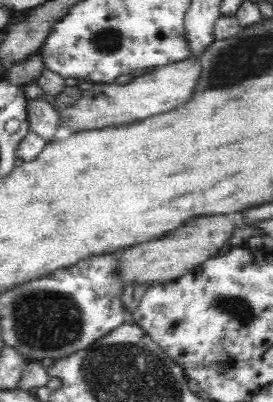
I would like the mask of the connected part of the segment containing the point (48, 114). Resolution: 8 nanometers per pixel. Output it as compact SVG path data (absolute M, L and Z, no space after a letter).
M42 99L30 100L27 108L29 130L41 136L49 143L56 140L55 134L60 128L59 112Z

